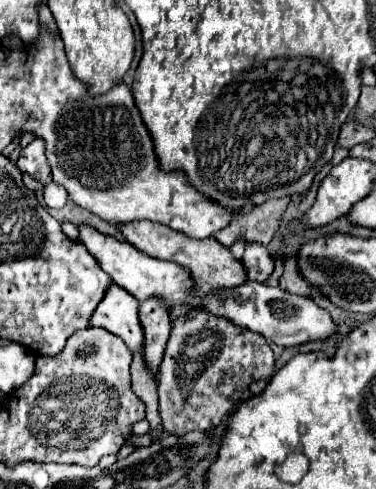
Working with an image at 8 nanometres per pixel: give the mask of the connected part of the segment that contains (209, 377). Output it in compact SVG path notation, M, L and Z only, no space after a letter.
M189 311L177 319L173 319L171 325L171 337L167 341L165 357L159 367L159 415L161 425L169 435L181 437L191 431L207 431L217 425L221 425L231 411L239 405L241 395L249 389L249 385L257 379L271 379L275 373L273 367L273 353L267 345L267 341L259 335L249 331L247 327L233 325L227 319L215 317L211 313L203 311Z

